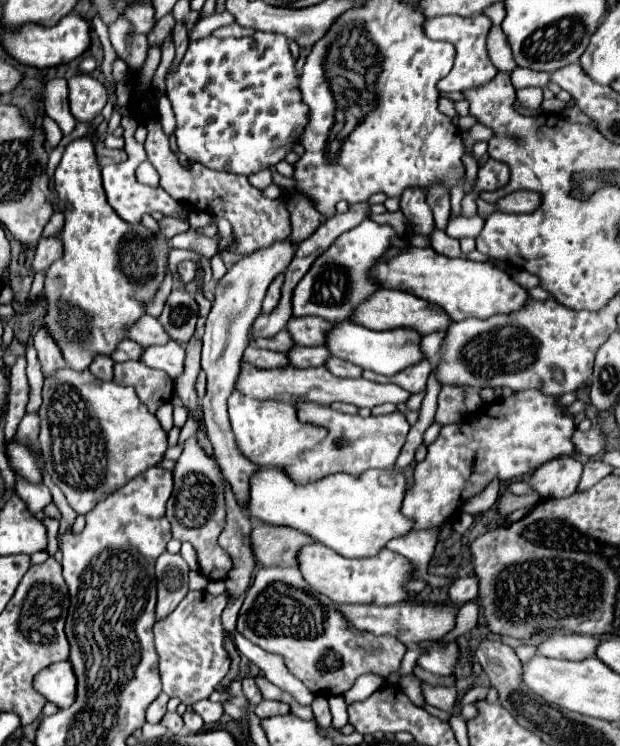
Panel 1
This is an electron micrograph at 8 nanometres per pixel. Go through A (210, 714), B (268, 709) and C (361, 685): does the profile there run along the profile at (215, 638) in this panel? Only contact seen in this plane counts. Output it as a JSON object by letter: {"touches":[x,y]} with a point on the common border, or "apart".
{"A":{"touches":[199,700]},"B":"apart","C":"apart"}

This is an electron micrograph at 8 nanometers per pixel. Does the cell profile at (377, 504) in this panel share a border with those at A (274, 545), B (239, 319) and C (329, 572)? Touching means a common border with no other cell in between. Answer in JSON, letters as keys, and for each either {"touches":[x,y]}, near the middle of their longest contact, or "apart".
{"A":{"touches":[286,526]},"B":{"touches":[249,487]},"C":{"touches":[345,555]}}

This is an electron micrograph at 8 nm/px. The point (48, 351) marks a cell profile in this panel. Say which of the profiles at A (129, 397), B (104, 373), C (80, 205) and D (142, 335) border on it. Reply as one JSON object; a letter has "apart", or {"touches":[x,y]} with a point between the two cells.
{"A":{"touches":[55,371]},"B":"apart","C":{"touches":[55,342]},"D":"apart"}

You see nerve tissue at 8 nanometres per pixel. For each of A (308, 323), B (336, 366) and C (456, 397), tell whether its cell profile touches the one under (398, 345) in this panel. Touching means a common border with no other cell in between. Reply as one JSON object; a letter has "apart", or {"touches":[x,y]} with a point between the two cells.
{"A":{"touches":[328,332]},"B":{"touches":[349,361]},"C":"apart"}

